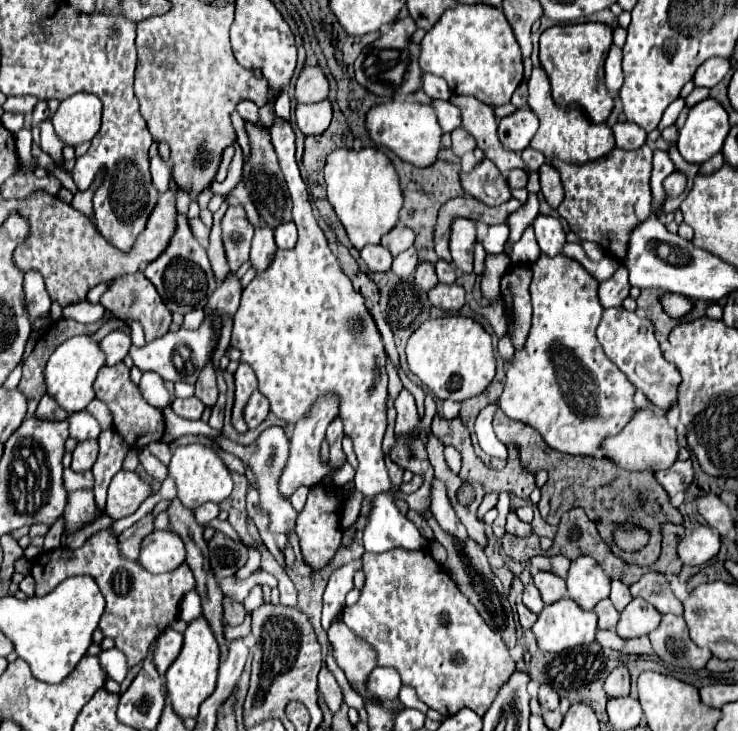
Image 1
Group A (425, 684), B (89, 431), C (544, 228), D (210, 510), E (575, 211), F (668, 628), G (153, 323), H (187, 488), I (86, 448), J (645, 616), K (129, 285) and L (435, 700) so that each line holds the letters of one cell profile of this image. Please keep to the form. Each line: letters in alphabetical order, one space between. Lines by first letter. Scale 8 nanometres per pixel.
A L
B
C
D
E
F
G K
H
I
J

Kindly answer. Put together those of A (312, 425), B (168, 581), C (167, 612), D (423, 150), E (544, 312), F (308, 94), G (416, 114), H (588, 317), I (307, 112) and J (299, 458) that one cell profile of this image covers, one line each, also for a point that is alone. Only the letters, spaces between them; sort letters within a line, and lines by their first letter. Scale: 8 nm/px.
A J
B C
D G
E H
F
I

